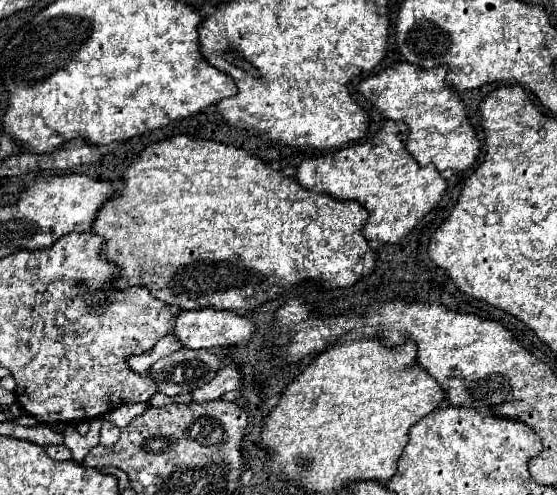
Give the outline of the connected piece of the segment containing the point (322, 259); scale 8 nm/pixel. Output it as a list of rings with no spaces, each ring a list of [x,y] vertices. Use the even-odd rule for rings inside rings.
[[[177,135],[169,137],[157,143],[147,145],[125,169],[121,177],[121,187],[117,189],[117,195],[113,199],[107,199],[101,209],[95,215],[95,221],[91,225],[91,233],[99,235],[105,239],[105,247],[101,249],[101,255],[109,259],[111,263],[117,265],[119,275],[113,279],[111,287],[113,289],[125,289],[131,285],[145,287],[149,289],[151,295],[157,295],[159,301],[167,303],[169,307],[179,307],[179,309],[229,309],[229,311],[249,311],[263,301],[275,299],[277,295],[285,293],[289,287],[301,283],[301,281],[321,281],[325,287],[349,287],[353,285],[361,275],[369,275],[375,267],[375,253],[369,249],[361,227],[367,221],[367,211],[355,203],[355,201],[337,201],[331,199],[325,193],[315,193],[309,189],[303,189],[295,179],[285,177],[271,167],[267,167],[261,159],[249,155],[243,149],[237,147],[227,147],[217,141],[209,139],[197,139],[189,135]]]

